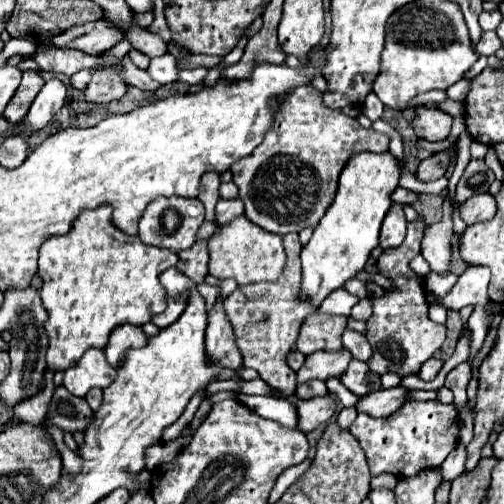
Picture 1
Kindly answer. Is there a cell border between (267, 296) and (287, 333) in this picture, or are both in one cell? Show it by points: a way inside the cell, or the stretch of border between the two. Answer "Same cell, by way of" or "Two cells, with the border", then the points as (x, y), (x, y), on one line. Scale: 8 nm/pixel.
Same cell, by way of (286, 326)

